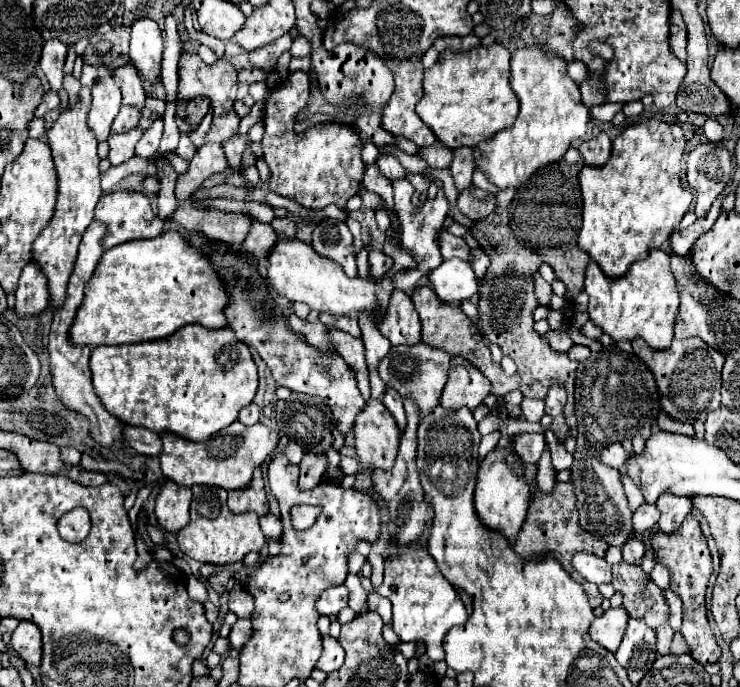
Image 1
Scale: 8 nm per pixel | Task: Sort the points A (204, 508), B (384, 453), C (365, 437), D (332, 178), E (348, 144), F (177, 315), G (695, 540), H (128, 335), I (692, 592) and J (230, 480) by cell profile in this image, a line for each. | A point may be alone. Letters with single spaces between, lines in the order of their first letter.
A
B C
D E
F H
G I
J

